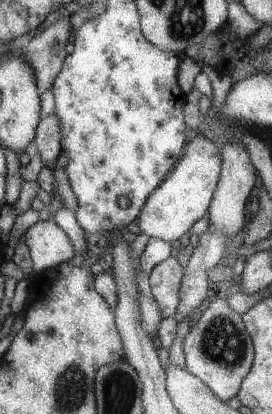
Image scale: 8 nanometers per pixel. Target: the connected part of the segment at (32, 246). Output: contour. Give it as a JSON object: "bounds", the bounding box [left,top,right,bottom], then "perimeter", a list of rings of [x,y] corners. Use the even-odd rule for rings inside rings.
{"bounds":[22,221,73,273],"perimeter":[[[37,221],[22,235],[35,273],[47,271],[73,257],[73,246],[53,221]]]}

